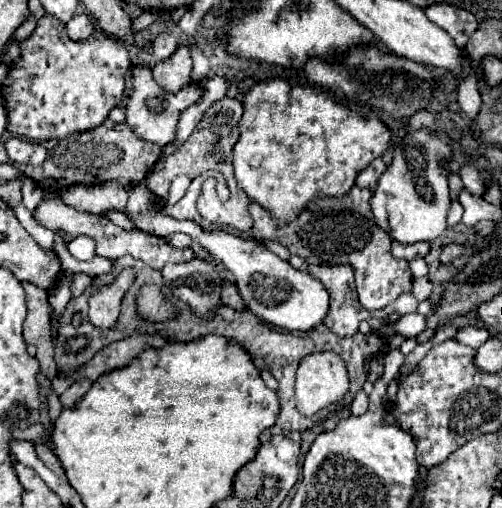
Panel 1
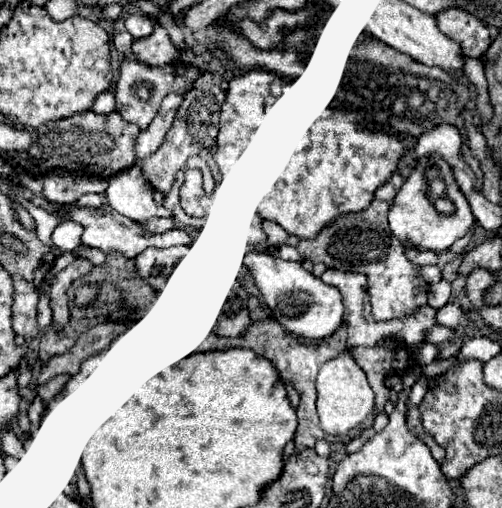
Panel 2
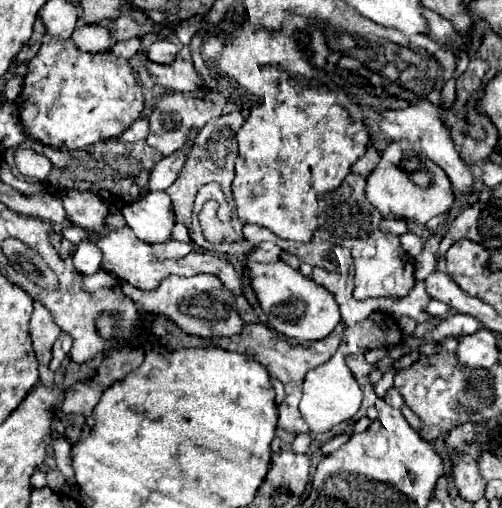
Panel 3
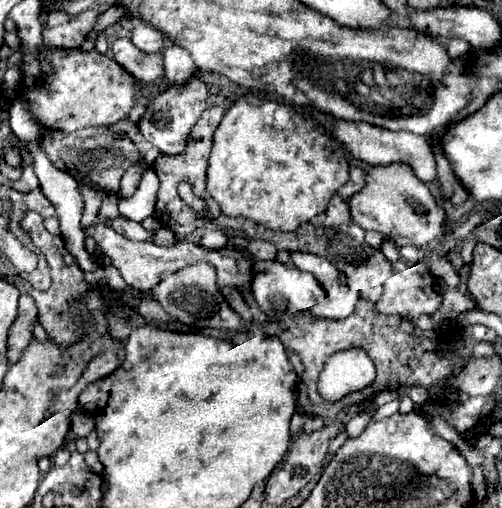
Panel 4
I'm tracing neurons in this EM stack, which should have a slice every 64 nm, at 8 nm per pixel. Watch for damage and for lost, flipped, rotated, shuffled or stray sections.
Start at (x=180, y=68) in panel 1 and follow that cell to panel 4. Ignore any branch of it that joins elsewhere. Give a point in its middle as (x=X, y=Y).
(x=147, y=67)

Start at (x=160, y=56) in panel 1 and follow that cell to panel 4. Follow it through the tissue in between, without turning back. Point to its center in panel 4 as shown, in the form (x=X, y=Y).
(x=147, y=39)

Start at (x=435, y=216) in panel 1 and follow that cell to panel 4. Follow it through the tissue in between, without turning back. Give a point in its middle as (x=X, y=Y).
(x=395, y=201)

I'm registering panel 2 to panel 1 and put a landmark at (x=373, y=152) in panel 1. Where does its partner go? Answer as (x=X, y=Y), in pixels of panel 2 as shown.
(x=392, y=165)

